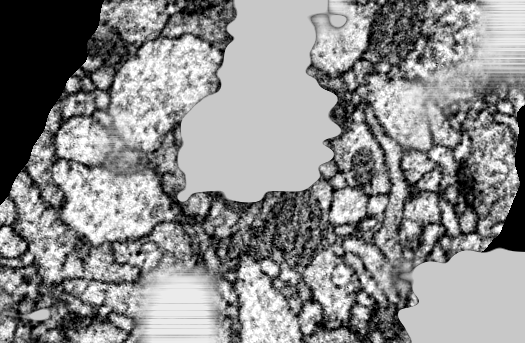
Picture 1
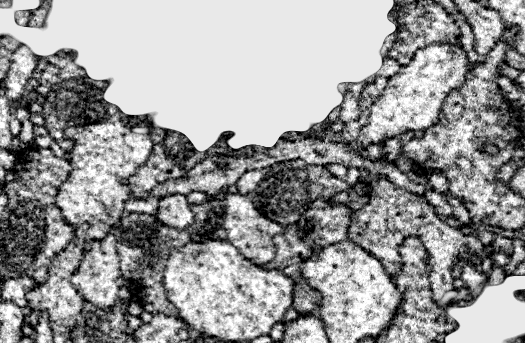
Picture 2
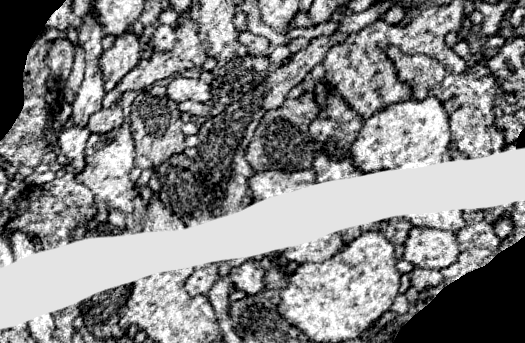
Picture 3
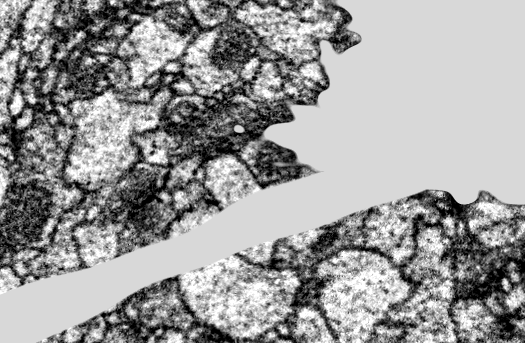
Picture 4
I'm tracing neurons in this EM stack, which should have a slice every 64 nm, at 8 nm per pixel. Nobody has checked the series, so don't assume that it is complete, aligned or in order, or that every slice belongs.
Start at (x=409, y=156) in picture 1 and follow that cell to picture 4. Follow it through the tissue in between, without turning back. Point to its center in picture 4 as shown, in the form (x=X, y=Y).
(x=209, y=16)

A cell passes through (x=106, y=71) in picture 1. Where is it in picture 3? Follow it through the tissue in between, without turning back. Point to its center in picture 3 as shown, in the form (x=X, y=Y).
(x=401, y=305)

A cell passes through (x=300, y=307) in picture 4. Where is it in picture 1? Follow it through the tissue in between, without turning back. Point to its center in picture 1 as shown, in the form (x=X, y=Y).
(x=82, y=140)

